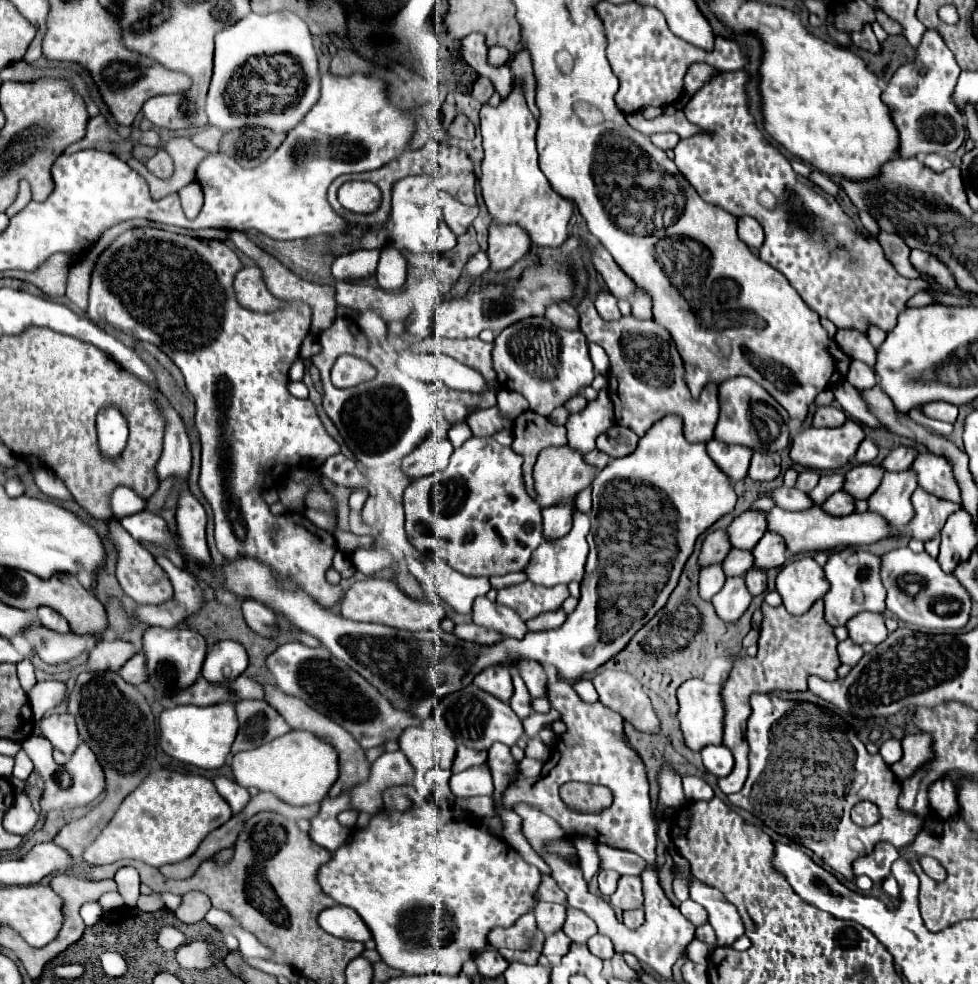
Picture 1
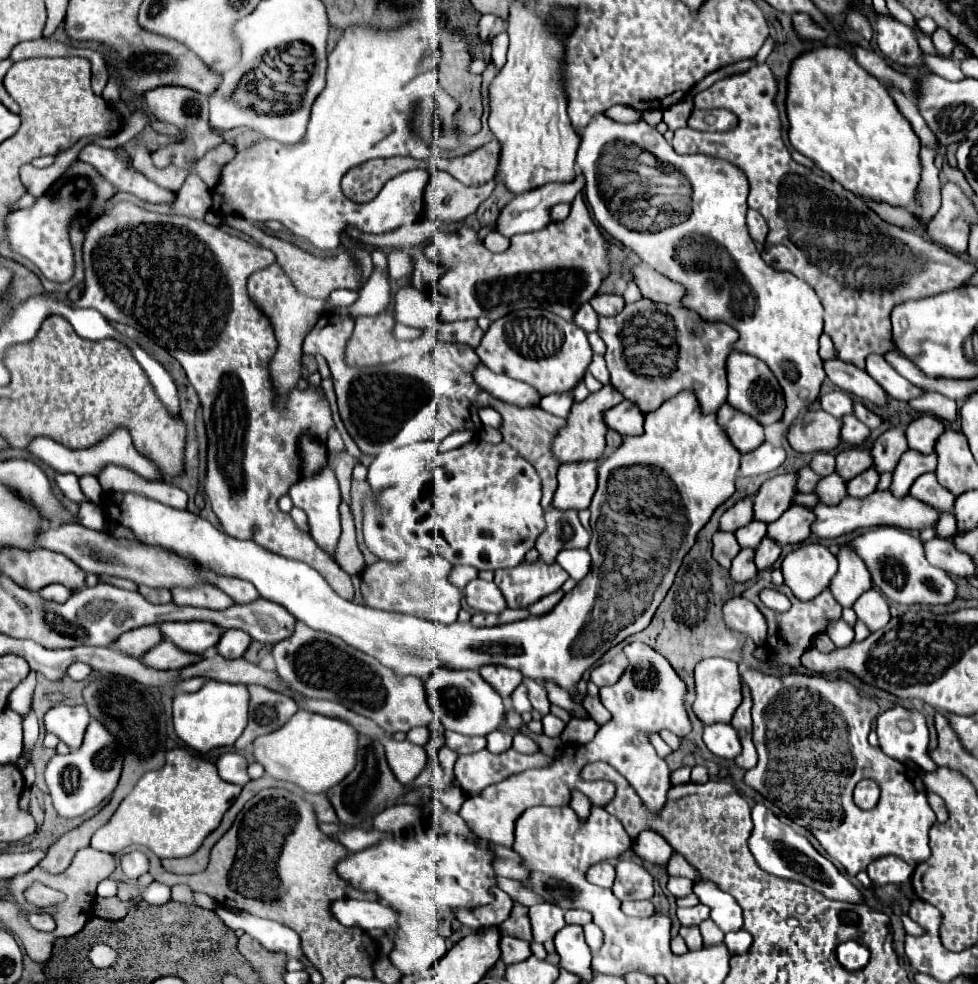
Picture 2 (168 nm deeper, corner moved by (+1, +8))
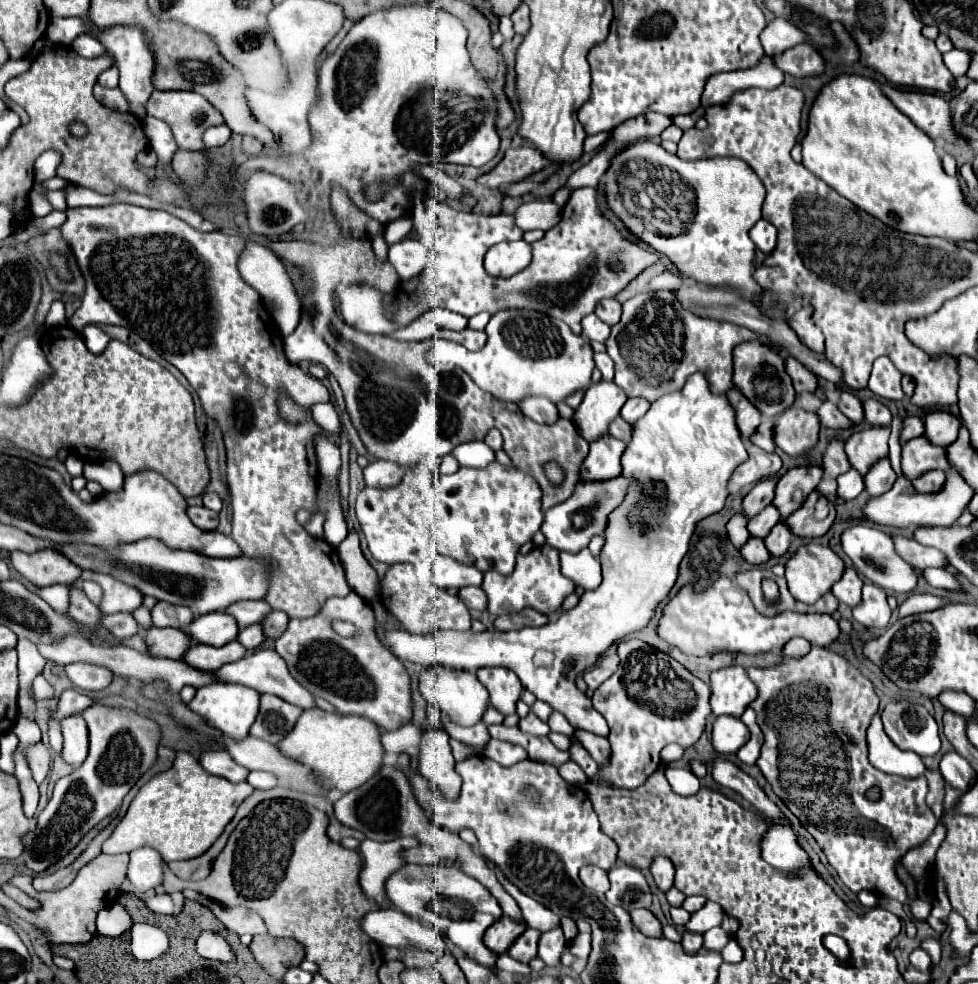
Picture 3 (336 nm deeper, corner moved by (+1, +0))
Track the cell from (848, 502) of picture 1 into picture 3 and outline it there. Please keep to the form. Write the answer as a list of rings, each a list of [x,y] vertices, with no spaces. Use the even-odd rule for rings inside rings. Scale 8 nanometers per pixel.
[[[881,459],[877,461],[869,473],[863,477],[865,481],[865,491],[871,495],[871,497],[877,497],[877,495],[883,495],[885,491],[889,491],[889,487],[893,487],[897,475],[893,473],[891,465],[889,465],[889,459]]]

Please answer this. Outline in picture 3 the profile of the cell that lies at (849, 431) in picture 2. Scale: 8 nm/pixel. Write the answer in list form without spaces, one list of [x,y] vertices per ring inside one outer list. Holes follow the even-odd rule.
[[[825,399],[821,403],[817,415],[819,415],[821,423],[829,429],[851,429],[853,427],[853,423],[849,419],[845,419],[845,415],[841,415],[841,411],[837,411],[835,403],[829,401],[829,399]]]

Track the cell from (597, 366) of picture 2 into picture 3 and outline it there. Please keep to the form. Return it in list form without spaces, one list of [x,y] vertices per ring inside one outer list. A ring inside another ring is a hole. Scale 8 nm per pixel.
[[[595,353],[595,367],[601,371],[603,381],[613,379],[613,361],[609,359],[607,353]]]

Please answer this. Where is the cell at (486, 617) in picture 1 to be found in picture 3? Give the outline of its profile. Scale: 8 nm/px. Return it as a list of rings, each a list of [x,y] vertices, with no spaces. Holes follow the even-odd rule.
[[[481,587],[459,589],[459,599],[473,611],[487,611],[487,595]]]

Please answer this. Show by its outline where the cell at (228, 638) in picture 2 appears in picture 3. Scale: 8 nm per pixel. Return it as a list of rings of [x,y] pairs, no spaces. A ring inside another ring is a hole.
[[[249,625],[249,627],[241,629],[239,635],[237,635],[237,641],[239,641],[245,649],[249,649],[249,651],[257,649],[257,647],[263,643],[263,639],[265,639],[265,637],[263,637],[263,631],[261,631],[259,625]]]

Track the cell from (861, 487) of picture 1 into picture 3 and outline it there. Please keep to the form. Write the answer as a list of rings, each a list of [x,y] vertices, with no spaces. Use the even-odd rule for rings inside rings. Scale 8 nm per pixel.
[[[905,417],[901,423],[901,435],[899,435],[899,443],[905,445],[909,439],[921,437],[923,435],[923,427],[921,427],[921,419],[919,417]]]

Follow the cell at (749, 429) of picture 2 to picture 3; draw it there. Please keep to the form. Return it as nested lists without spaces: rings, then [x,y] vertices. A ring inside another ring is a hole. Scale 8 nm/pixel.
[[[733,387],[727,395],[731,407],[735,409],[735,415],[737,415],[737,429],[741,433],[741,439],[745,443],[749,443],[749,437],[755,433],[755,429],[759,427],[761,423],[761,413]]]

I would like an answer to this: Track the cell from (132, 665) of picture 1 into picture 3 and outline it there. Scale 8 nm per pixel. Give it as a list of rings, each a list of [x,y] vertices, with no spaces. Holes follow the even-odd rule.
[[[231,641],[223,647],[191,645],[185,651],[185,655],[181,657],[181,661],[193,669],[199,669],[199,671],[217,671],[221,665],[233,663],[245,655],[247,655],[245,647],[241,647],[237,641]]]

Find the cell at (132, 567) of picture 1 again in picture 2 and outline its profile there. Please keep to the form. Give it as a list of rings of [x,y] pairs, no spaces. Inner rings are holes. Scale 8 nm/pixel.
[[[139,587],[139,593],[141,593],[147,601],[151,601],[151,603],[155,603],[155,605],[159,605],[159,603],[171,603],[171,591],[165,591],[165,589]]]

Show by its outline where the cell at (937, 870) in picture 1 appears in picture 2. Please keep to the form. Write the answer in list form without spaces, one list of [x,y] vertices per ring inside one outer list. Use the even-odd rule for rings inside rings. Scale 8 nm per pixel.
[[[747,669],[741,677],[753,697],[753,743],[759,753],[759,763],[745,775],[747,785],[779,805],[791,821],[809,829],[821,847],[837,859],[851,877],[885,855],[899,855],[907,863],[923,863],[929,859],[931,849],[927,833],[935,823],[935,815],[927,803],[921,773],[901,761],[889,759],[881,749],[869,745],[867,735],[873,719],[879,715],[879,707],[873,699],[863,697],[855,685],[843,679],[827,679],[817,673],[775,677],[757,669]],[[867,777],[879,783],[881,799],[877,807],[863,811],[853,803],[853,789]]]

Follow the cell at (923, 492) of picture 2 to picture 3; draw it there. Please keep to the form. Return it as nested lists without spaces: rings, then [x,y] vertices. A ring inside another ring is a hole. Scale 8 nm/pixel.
[[[927,471],[925,475],[913,479],[913,487],[919,491],[919,493],[937,493],[943,489],[945,485],[945,473],[943,471]]]

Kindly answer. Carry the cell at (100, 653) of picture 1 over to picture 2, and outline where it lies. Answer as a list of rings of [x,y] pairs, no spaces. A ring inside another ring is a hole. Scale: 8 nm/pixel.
[[[147,625],[147,627],[139,627],[133,631],[123,633],[117,641],[115,647],[131,657],[143,657],[149,649],[153,649],[157,643],[163,641],[161,629],[157,625]]]

